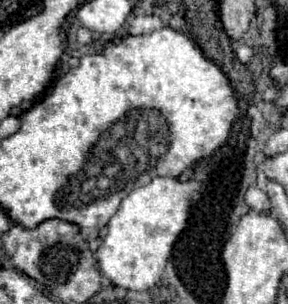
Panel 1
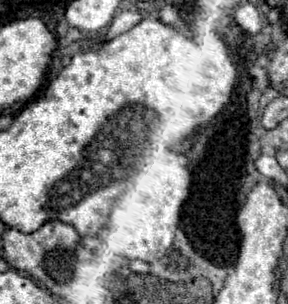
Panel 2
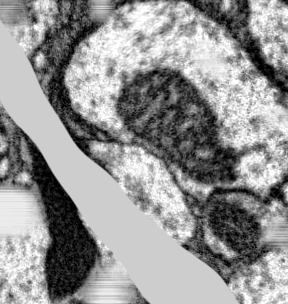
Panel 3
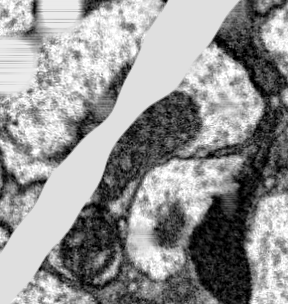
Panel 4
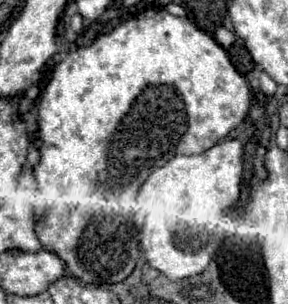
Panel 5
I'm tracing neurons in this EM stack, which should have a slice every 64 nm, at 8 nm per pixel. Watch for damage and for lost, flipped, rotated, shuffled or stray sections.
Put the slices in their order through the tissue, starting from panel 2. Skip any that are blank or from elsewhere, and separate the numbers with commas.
2, 1, 3, 4, 5

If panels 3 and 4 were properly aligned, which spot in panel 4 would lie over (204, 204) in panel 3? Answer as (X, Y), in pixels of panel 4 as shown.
(112, 227)

